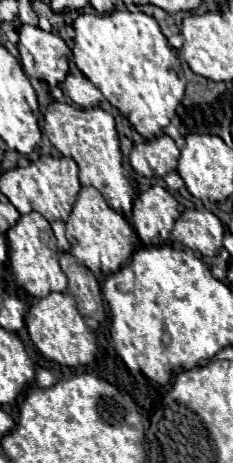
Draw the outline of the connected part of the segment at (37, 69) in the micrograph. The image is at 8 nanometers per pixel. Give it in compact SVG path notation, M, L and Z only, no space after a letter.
M22 25L18 29L19 41L17 48L20 55L20 63L24 73L30 76L36 76L40 80L46 80L48 84L62 84L66 74L68 74L68 56L70 56L70 48L66 46L66 42L52 32L44 32L38 26Z

